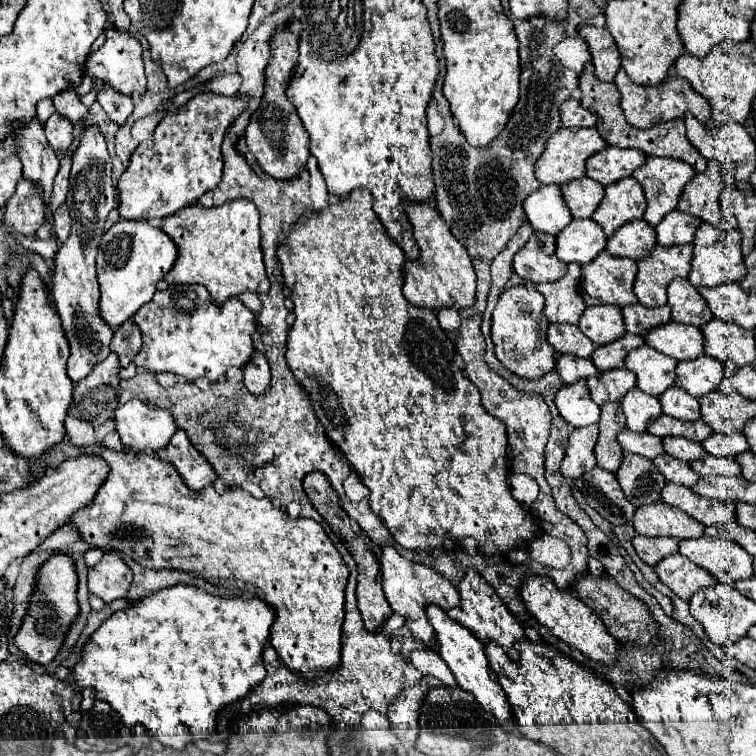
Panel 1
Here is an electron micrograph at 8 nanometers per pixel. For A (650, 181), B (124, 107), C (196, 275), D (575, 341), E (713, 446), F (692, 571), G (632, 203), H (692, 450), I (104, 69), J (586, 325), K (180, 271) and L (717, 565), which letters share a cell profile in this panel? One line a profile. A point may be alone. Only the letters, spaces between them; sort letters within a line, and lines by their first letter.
A
B
C K
D
E
F
G
H
I
J
L

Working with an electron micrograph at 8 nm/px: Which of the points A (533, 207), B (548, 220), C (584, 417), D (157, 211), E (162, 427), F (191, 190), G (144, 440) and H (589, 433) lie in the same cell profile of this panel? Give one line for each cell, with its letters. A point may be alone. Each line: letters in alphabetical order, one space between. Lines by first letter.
A B
C
D F
E G
H

